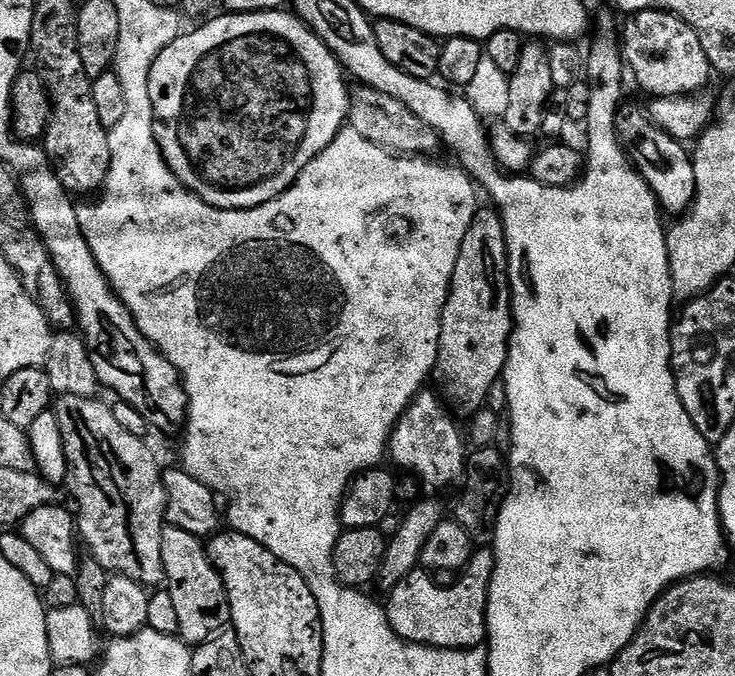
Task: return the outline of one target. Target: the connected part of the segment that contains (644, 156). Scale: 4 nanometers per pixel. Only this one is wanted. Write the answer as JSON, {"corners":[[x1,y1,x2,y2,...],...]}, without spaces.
{"corners":[[621,107,616,117,616,131,621,141,630,149,630,160,636,171,652,185,652,192,659,200,661,209,665,213,683,213,696,195,689,149,681,141,666,134,666,130,659,128,645,109,643,112,640,108]]}

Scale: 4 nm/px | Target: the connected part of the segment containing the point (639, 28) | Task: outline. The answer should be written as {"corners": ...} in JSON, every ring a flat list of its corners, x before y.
{"corners":[[637,12,629,15,622,28,624,63,636,75,636,80,652,98,683,98,699,93,714,76,706,50,698,42,698,34,669,12]]}

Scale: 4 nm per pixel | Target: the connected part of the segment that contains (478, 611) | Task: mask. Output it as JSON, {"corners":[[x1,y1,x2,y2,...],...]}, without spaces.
{"corners":[[488,546,477,547,468,562,467,567,452,586,438,586,425,569,417,568,389,591,392,601,387,601,386,611,388,621,398,638,407,644,423,644,426,648,474,648,485,643,488,634,488,588,496,567,495,551]]}

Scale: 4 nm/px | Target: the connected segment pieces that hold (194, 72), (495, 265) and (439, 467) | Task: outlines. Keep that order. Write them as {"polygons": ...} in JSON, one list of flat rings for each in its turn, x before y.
{"polygons":[[[281,10,217,15,212,18,217,20,209,19,204,22,209,24,204,24,193,32,185,31,176,39,173,47,162,50,158,63,152,67,150,81,152,109,154,118,158,122,156,141,160,147,160,153,164,155,168,169,188,187,188,191,215,208,255,208,258,202,273,200,276,196,280,196,295,182,298,174,302,174,304,167,318,154,322,154,322,150,326,150,326,146,334,142,340,129,345,127,350,107,350,87,348,88,349,81,346,79,346,73,341,68,336,55,313,34,311,28,300,19,299,15,289,12]],[[495,210,477,211,470,230,460,247,458,262,454,266,452,285,448,288,448,300,440,319,440,349,435,371,440,372,440,380,446,391,452,395,450,404,457,413,471,414,485,407,488,391,492,383,501,379,504,363,508,361,508,342,512,338,514,321,512,318,512,288,508,285,508,247,504,223]],[[421,390,400,415,391,436,388,437,387,455,404,472,417,476,428,488,448,488,466,472,466,436,456,425,457,417,429,390]]]}

